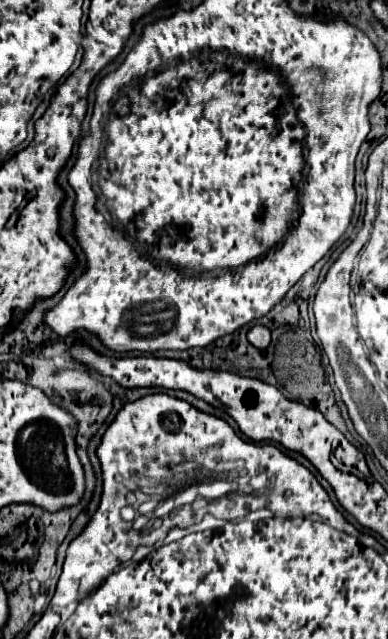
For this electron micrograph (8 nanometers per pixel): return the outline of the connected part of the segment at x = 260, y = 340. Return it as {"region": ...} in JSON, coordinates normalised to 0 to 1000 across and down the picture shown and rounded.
{"region":[[[655,509],[644,518],[639,518],[639,534],[665,543],[665,546],[686,546],[691,537],[696,537],[696,518],[675,509]]]}

